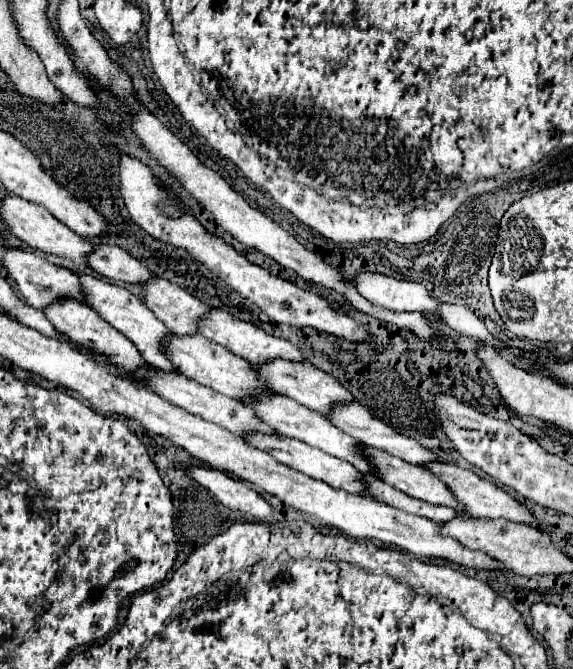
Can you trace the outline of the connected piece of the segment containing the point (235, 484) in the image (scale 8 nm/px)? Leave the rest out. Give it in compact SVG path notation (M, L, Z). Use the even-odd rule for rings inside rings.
M188 466L186 474L200 486L210 490L218 498L218 502L222 502L230 510L240 510L260 520L272 514L272 506L256 490L252 490L246 482L234 480L222 470L214 470L208 466Z

